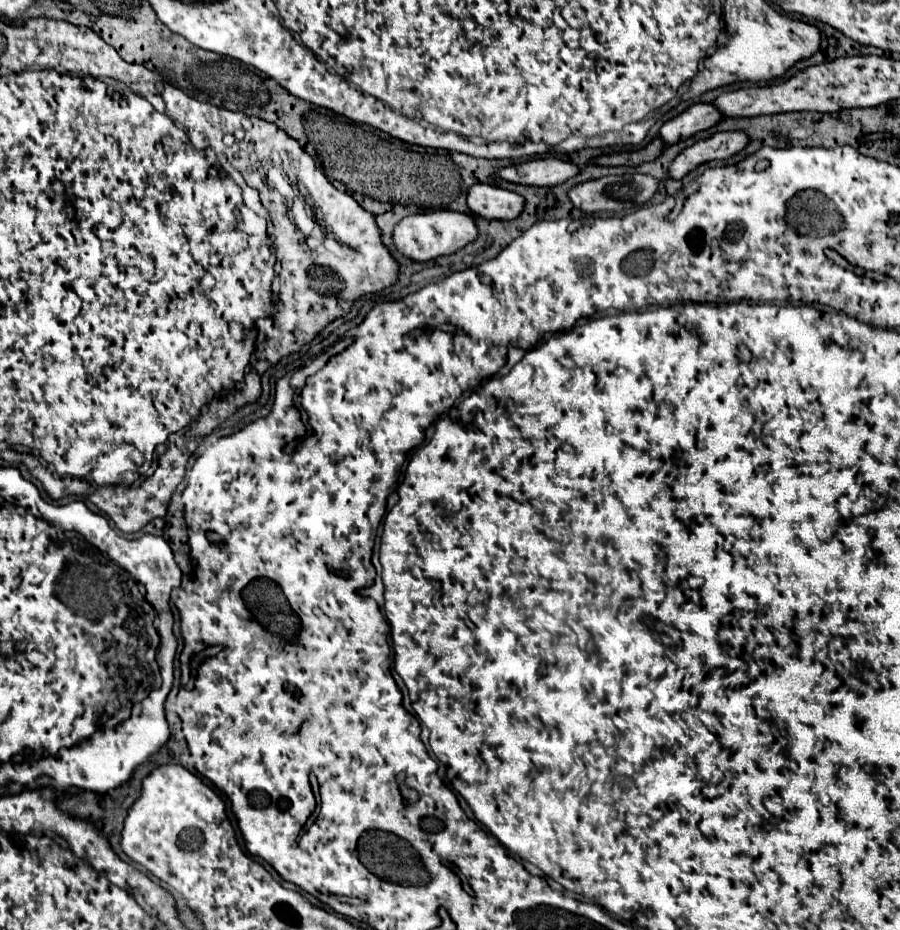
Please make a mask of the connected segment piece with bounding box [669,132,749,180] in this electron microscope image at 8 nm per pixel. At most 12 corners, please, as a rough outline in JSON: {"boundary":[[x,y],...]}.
{"boundary":[[717,132],[685,148],[669,176],[681,180],[703,162],[727,160],[747,146],[743,132]]}

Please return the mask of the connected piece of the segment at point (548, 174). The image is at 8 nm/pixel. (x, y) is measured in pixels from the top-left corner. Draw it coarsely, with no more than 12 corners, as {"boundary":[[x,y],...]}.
{"boundary":[[559,158],[503,168],[509,182],[557,186],[579,168]]}

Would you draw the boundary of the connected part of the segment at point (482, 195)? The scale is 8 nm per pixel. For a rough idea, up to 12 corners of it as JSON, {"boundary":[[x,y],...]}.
{"boundary":[[489,184],[471,186],[467,204],[487,220],[515,220],[523,196]]}

